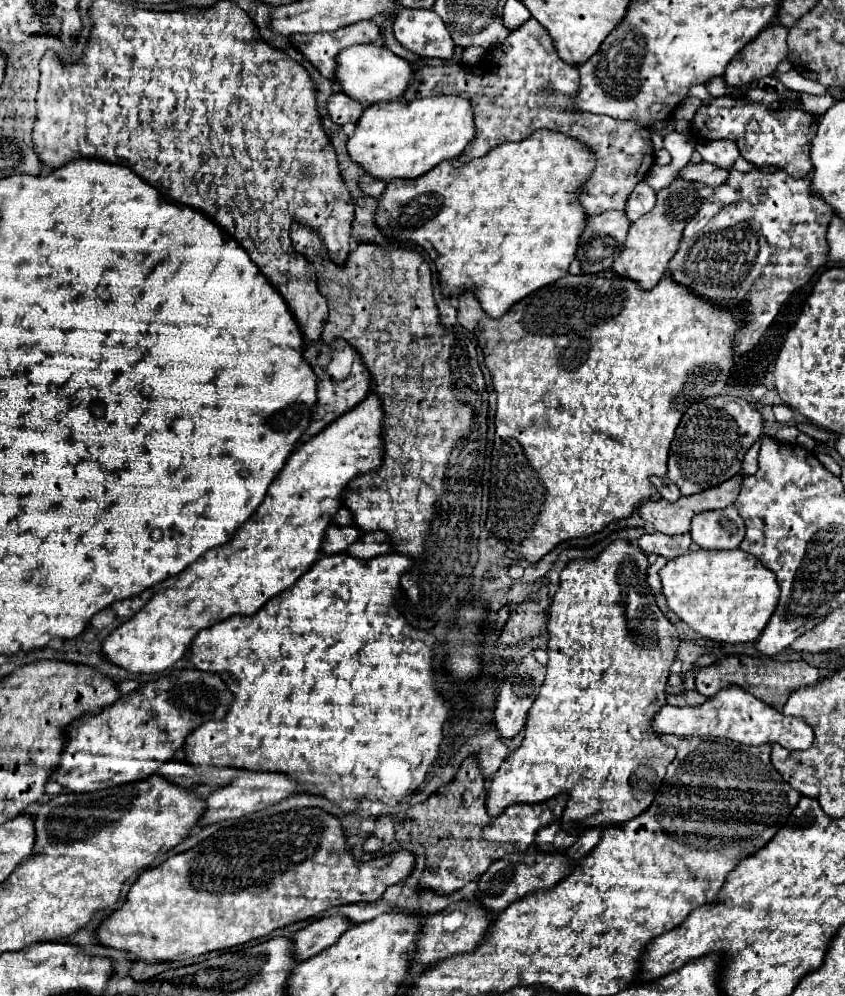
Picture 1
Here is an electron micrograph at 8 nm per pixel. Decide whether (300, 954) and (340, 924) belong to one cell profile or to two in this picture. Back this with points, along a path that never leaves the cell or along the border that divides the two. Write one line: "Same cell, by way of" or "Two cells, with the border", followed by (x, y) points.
Same cell, by way of (310, 952)

